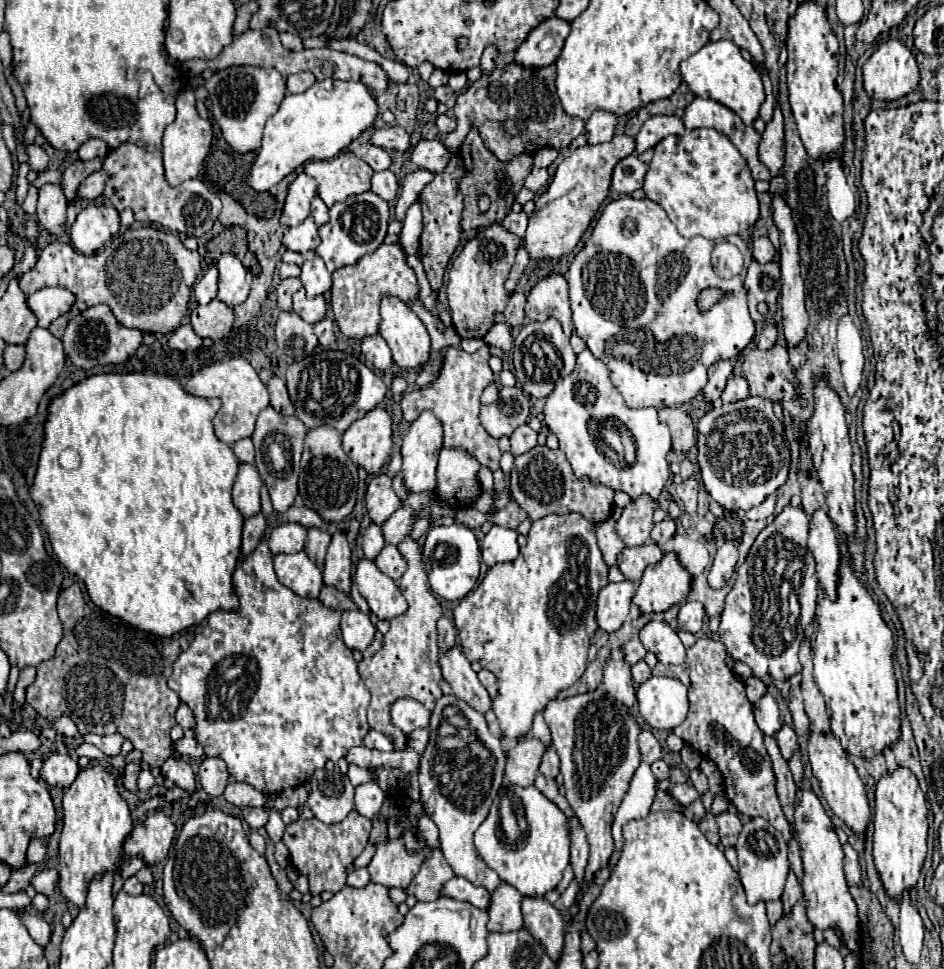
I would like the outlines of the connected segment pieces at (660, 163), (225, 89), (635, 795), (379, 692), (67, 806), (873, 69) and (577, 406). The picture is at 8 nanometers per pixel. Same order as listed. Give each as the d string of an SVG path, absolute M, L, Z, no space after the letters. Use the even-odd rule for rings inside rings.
M694 129L684 135L670 135L654 147L654 159L648 165L644 177L646 197L664 207L670 221L678 225L682 237L702 235L706 239L722 239L734 233L746 233L758 219L758 199L754 189L754 179L744 157L730 143L726 135L716 129Z
M242 65L216 71L208 79L206 89L212 101L212 115L218 121L226 143L238 153L248 153L260 147L264 123L276 113L286 95L286 81L276 69Z
M640 763L640 767L636 769L634 777L632 777L632 783L630 783L630 789L616 813L616 819L614 819L614 825L612 825L612 837L616 841L616 851L610 859L610 865L614 865L620 857L620 851L622 851L622 845L624 845L624 839L622 839L622 825L628 821L628 819L642 819L650 813L650 805L654 801L654 793L656 793L656 777L652 775L650 771L650 765L648 763Z
M406 537L398 545L398 549L408 561L406 573L398 579L398 587L404 599L408 601L408 611L398 615L396 619L390 619L390 631L384 635L382 647L370 659L362 659L362 663L358 665L358 673L368 691L372 693L372 701L368 707L370 727L384 733L392 741L394 749L404 749L406 735L400 733L396 725L392 725L390 707L392 701L398 701L400 697L412 697L432 711L436 701L442 697L442 691L438 687L442 673L438 665L438 643L436 643L436 621L442 617L442 607L428 585L428 575L422 563L418 541Z
M96 763L88 769L82 769L76 781L64 793L64 827L60 835L60 853L58 853L58 887L62 895L72 901L78 909L84 907L88 885L94 877L104 871L112 871L122 857L122 843L130 835L134 821L130 817L130 805L118 793L116 775L110 767Z
M890 39L882 43L872 57L864 63L864 89L872 99L880 101L896 101L908 93L912 93L918 87L920 73L914 55L906 45L902 45L898 39Z
M588 349L578 353L576 369L568 377L560 379L556 383L556 389L546 397L544 421L546 421L548 429L558 437L560 451L564 451L566 459L570 461L570 465L578 477L586 475L598 483L612 487L614 491L626 491L632 499L636 499L642 493L648 493L652 499L658 499L658 495L664 489L668 475L670 475L670 463L666 459L668 451L672 449L670 431L664 423L658 421L654 407L644 407L644 409L626 407L624 399L620 397L620 391L612 385L612 381L608 377L606 365L600 359L596 359ZM606 415L622 421L628 427L628 431L632 433L634 443L636 443L636 463L634 465L624 465L624 467L616 465L610 459L606 459L604 453L598 451L592 435L588 433L588 423L592 419L604 421Z

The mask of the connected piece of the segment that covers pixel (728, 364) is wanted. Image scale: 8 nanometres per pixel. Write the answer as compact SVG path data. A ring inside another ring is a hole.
M726 359L726 361L716 361L714 365L708 367L708 385L704 389L706 401L716 401L722 395L726 379L732 375L734 365L736 365L736 361Z

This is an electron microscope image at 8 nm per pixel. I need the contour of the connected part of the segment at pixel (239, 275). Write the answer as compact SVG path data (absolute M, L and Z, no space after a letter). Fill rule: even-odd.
M226 253L218 259L218 271L220 271L218 299L224 301L228 307L244 303L248 297L248 283L242 261L236 255Z

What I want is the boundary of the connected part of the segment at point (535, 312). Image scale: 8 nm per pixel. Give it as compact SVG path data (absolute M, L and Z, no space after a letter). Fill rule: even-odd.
M550 273L530 289L526 297L526 317L530 321L546 321L554 317L562 323L564 333L570 337L574 325L568 301L568 283L562 275Z

